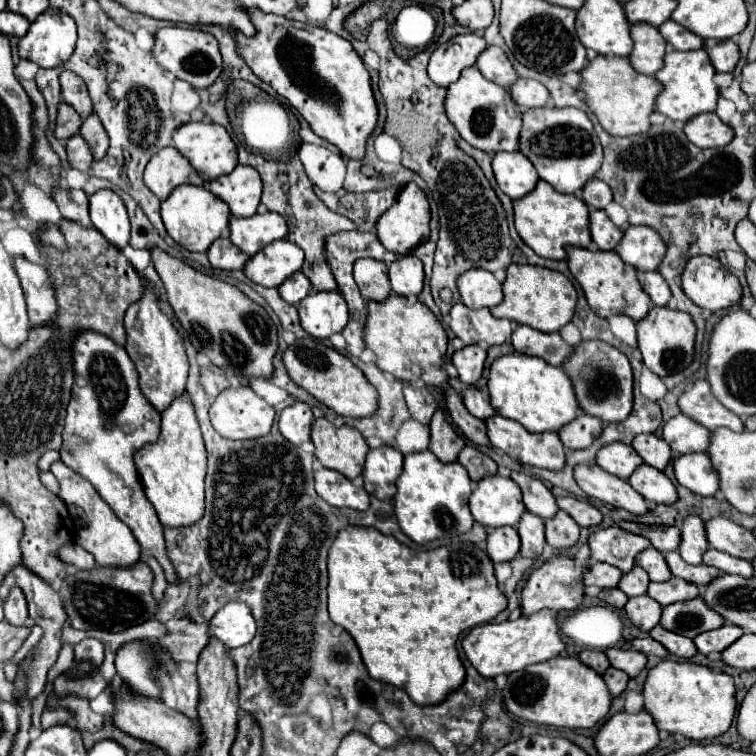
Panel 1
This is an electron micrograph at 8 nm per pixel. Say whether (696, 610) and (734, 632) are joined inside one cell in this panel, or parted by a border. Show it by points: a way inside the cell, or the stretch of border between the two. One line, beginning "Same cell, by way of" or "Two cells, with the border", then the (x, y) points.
Two cells, with the border (693, 639), (696, 636), (703, 634), (704, 632), (720, 628), (720, 626), (723, 626), (725, 623)

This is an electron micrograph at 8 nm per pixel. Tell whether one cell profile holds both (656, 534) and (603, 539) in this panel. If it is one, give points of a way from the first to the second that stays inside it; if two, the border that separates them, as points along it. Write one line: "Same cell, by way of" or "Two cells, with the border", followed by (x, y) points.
Two cells, with the border (617, 524), (620, 528), (622, 528), (622, 530), (631, 532), (632, 534), (644, 536), (644, 538), (647, 538), (649, 540), (650, 546)

